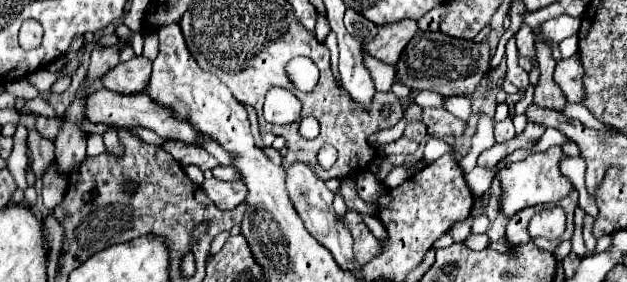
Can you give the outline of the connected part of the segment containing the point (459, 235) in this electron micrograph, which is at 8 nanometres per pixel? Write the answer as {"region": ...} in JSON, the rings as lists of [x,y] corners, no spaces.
{"region":[[[470,214],[465,221],[455,223],[451,227],[448,233],[453,237],[454,242],[461,243],[470,235],[472,222],[473,216]]]}

